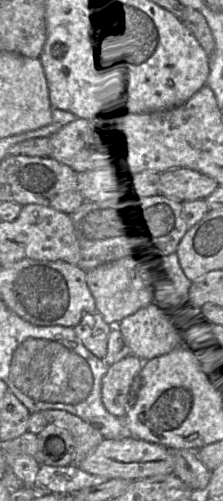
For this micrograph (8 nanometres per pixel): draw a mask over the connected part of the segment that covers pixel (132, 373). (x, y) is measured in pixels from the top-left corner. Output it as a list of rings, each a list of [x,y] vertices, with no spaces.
[[[131,354],[110,365],[102,379],[102,402],[109,413],[124,418],[134,405],[138,393],[138,384],[133,385],[143,368],[144,361]]]

